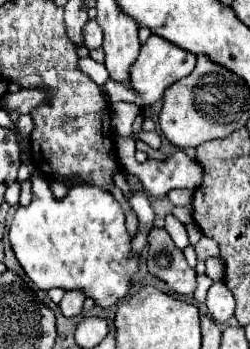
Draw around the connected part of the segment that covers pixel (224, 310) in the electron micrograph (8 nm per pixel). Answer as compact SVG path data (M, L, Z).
M214 283L208 289L206 305L214 321L226 323L234 315L234 297L230 295L230 289L224 283Z

